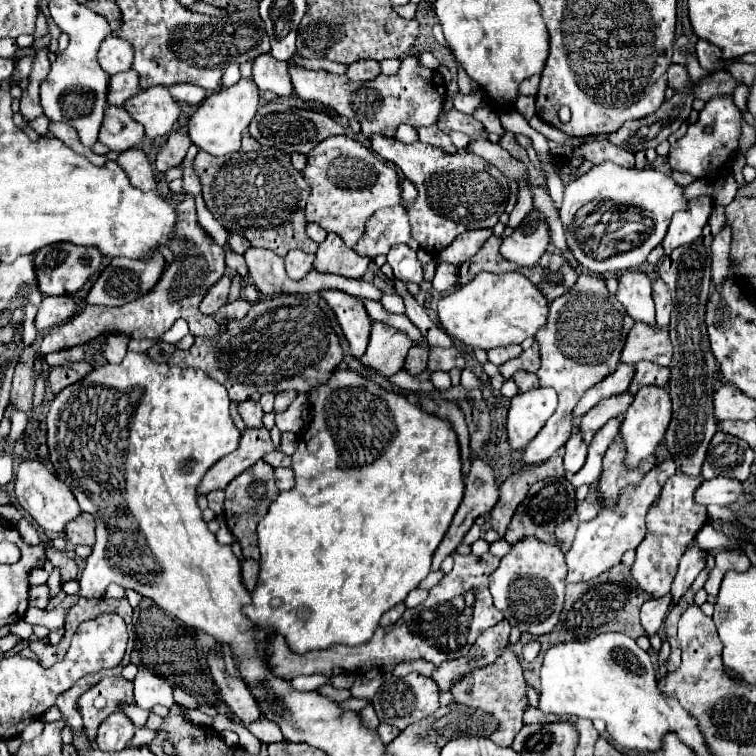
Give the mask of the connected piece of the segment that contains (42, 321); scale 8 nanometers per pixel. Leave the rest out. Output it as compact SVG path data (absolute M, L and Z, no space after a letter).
M59 295L59 297L43 297L37 317L35 317L35 327L37 331L47 331L59 323L63 323L65 319L69 319L75 313L75 301L67 295Z

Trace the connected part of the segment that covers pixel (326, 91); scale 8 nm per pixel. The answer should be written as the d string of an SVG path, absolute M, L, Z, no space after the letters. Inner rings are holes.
M405 57L401 69L395 75L379 75L373 81L351 81L343 75L333 75L329 71L309 71L303 67L289 67L289 77L295 93L303 101L317 101L331 107L337 115L345 119L357 119L361 123L361 133L381 133L393 137L401 123L413 127L429 127L439 121L441 103L445 99L445 85L437 71L425 69L415 57Z

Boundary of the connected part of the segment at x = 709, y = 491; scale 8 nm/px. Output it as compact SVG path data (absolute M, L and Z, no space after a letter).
M715 477L711 481L703 481L695 493L695 501L703 505L723 505L731 507L739 497L745 495L743 483L731 477Z

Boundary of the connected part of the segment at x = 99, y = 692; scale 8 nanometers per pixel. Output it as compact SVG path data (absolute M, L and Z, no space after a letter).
M103 677L95 687L79 699L79 711L83 715L85 733L89 741L95 741L97 727L111 715L123 711L123 705L133 705L133 683L125 677Z

